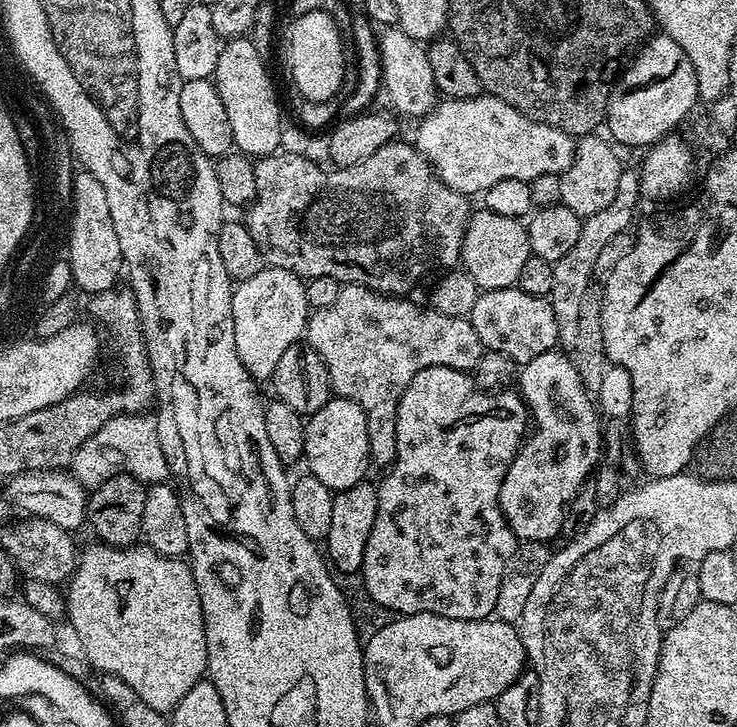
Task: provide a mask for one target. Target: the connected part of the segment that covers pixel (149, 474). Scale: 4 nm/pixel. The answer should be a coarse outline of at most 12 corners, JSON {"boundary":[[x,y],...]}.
{"boundary":[[111,417],[75,452],[86,490],[122,472],[169,477],[155,417]]}

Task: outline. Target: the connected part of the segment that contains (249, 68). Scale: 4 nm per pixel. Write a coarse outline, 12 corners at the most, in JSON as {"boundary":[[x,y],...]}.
{"boundary":[[248,36],[227,41],[214,83],[232,143],[251,158],[280,144],[269,65]]}

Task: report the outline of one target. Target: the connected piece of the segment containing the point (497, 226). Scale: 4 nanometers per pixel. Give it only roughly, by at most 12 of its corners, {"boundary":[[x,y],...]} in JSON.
{"boundary":[[469,215],[460,264],[485,292],[515,288],[525,221]]}

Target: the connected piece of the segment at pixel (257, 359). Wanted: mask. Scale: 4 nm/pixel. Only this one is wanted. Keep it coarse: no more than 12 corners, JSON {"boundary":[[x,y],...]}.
{"boundary":[[271,266],[235,285],[234,346],[253,380],[301,343],[305,281]]}

